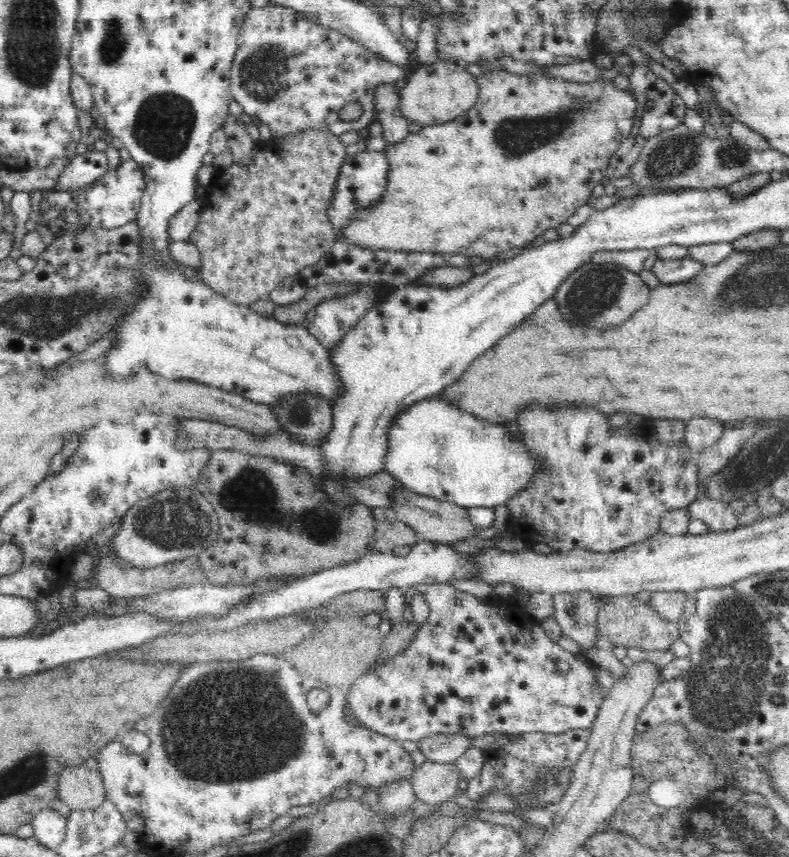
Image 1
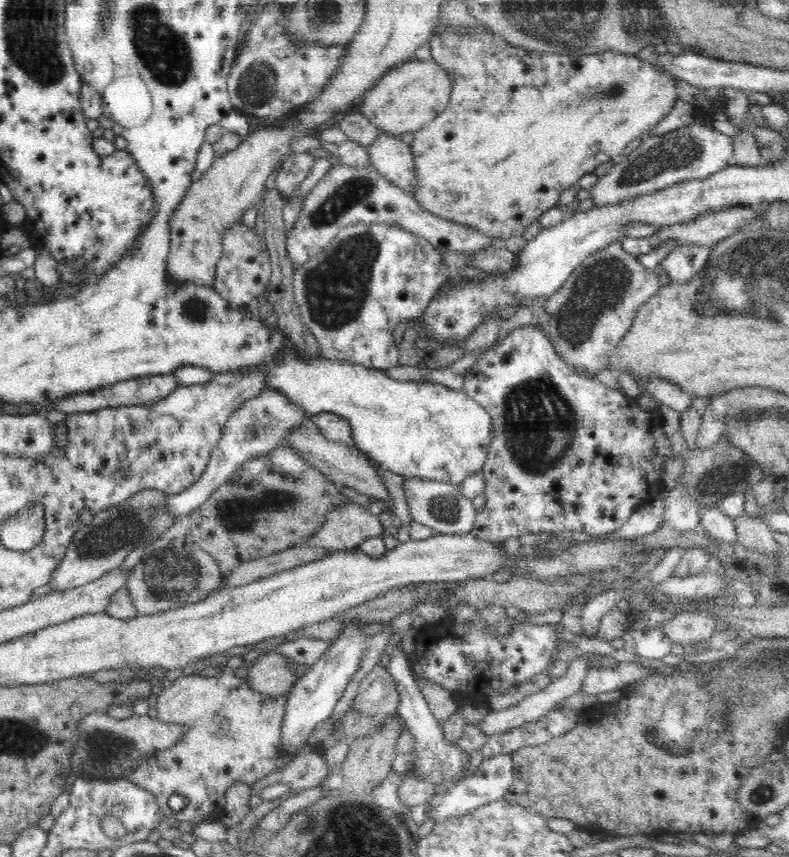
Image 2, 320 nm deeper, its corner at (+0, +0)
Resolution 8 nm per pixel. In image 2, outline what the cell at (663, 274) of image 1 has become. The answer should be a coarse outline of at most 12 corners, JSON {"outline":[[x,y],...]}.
{"outline":[[678,245],[659,264],[673,282],[688,282],[710,254]]}

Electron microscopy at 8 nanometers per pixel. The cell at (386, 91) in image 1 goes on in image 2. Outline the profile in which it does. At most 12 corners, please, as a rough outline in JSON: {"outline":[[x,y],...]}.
{"outline":[[380,132],[367,146],[380,176],[413,193],[411,146]]}

